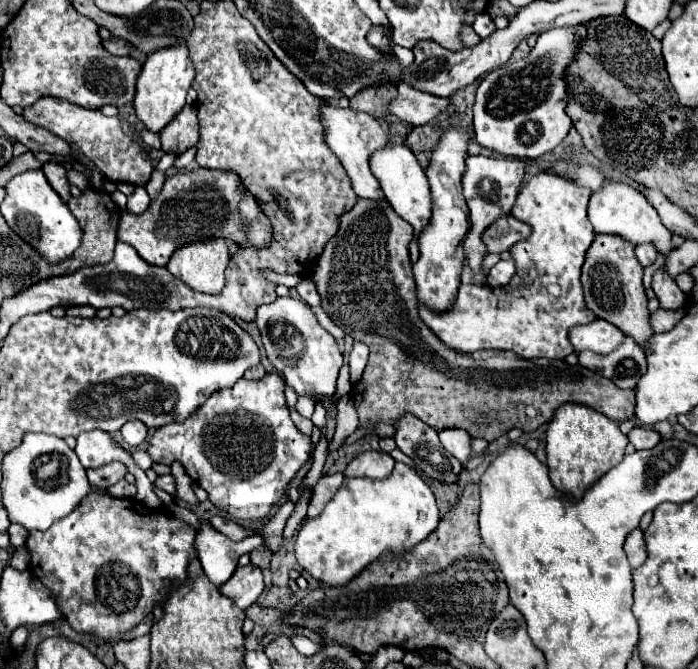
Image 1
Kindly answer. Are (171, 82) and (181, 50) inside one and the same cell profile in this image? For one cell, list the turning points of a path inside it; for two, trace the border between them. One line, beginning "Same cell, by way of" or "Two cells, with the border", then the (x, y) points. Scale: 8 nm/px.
Same cell, by way of (176, 69)

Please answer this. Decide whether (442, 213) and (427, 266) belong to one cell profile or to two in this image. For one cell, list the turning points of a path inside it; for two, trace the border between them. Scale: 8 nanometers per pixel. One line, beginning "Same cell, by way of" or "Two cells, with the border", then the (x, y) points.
Same cell, by way of (434, 240)

